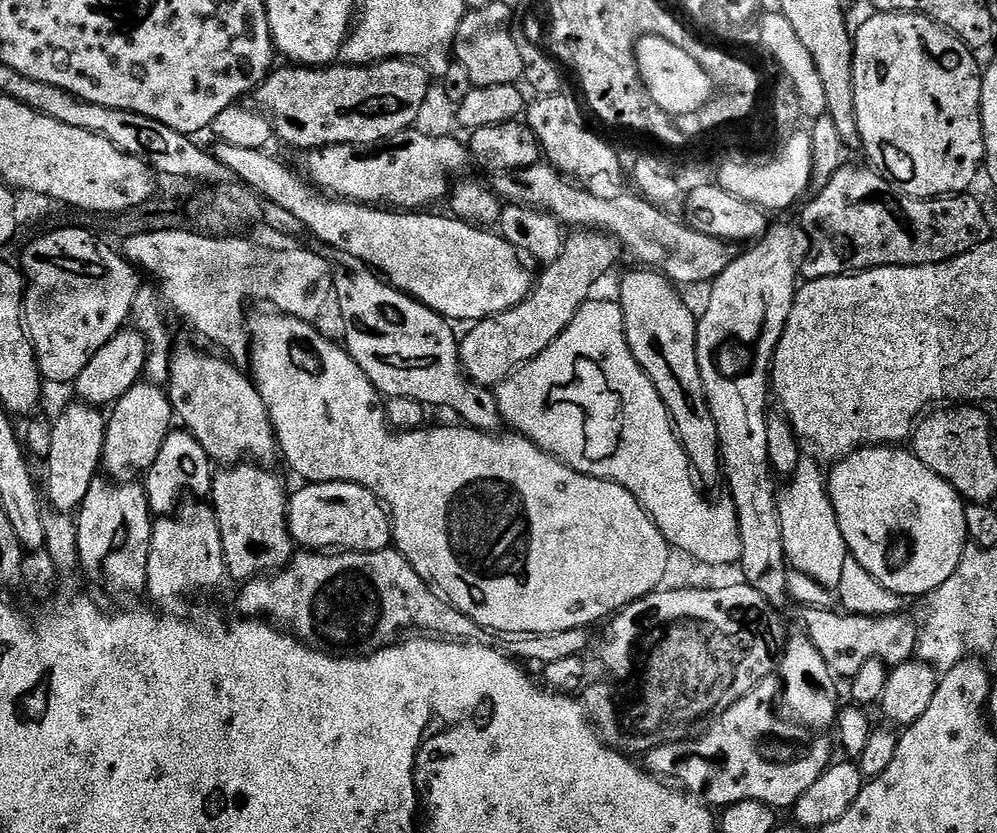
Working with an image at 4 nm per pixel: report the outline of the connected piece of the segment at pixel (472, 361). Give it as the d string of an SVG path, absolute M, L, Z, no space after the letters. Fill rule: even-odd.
M576 230L564 241L562 254L555 262L547 265L535 281L532 293L518 306L484 320L475 321L472 328L459 341L460 362L474 383L499 386L517 368L528 364L578 314L578 310L593 295L596 283L616 264L618 245L610 236L595 230Z

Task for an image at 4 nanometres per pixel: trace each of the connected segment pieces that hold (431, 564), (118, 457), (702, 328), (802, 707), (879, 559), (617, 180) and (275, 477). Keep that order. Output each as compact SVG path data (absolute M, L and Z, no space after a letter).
M264 310L268 312L260 312L256 317L251 317L250 320L250 375L252 382L255 384L258 394L262 394L262 402L266 402L266 410L270 414L270 422L272 428L276 432L276 443L278 445L279 455L284 456L284 460L301 476L301 481L309 484L325 484L326 482L338 482L339 480L347 480L350 484L360 484L366 490L370 490L376 495L380 501L386 505L392 518L392 544L396 551L401 552L406 558L406 562L410 562L410 566L414 566L414 570L420 575L425 582L431 584L445 600L448 601L451 607L457 608L462 614L466 614L466 618L470 618L478 626L489 628L492 632L524 632L528 636L545 636L546 634L554 634L562 630L574 630L575 628L588 628L601 620L607 621L609 618L621 612L627 604L633 604L636 600L641 600L643 596L649 596L651 592L657 591L662 574L665 573L666 562L670 551L670 545L666 542L666 538L662 534L662 530L658 530L658 526L652 521L648 511L641 506L634 498L634 494L630 494L630 490L626 490L620 484L615 484L613 480L599 480L593 476L582 474L578 470L574 470L569 464L563 464L556 457L551 456L548 452L543 452L537 444L527 440L526 437L519 434L511 434L512 436L504 436L505 434L493 434L491 432L479 432L477 428L467 426L459 426L460 428L432 428L427 430L415 431L397 431L393 430L388 425L387 414L385 412L385 401L379 390L371 384L370 378L363 372L362 367L358 366L348 349L341 346L339 343L327 340L319 333L315 323L299 320L293 316L285 316L284 313L275 310Z
M141 382L126 390L122 398L114 405L111 405L110 415L106 420L104 429L104 458L103 469L111 477L122 478L130 472L143 473L150 469L151 465L158 458L158 450L162 450L162 442L166 442L169 432L174 428L174 413L172 403L168 401L167 391L159 384Z
M773 223L769 227L767 234L761 240L755 241L751 245L749 252L744 252L735 257L730 266L726 266L726 270L722 270L722 274L711 281L712 293L710 306L707 307L706 314L698 319L696 326L696 353L698 354L698 370L702 370L702 386L706 390L706 398L710 406L710 414L714 414L714 426L718 426L718 442L720 443L720 459L722 461L722 476L727 482L727 495L732 501L732 505L736 507L736 517L738 518L738 530L742 538L742 554L740 555L740 564L746 572L746 582L754 590L758 590L758 594L762 594L762 598L768 600L769 605L780 606L783 601L789 599L787 592L787 574L790 569L788 556L784 553L784 539L782 538L782 526L780 525L780 505L778 503L778 487L777 481L774 479L772 471L772 463L768 461L767 454L767 420L770 415L768 408L768 400L770 404L770 373L772 370L772 356L776 352L778 342L782 338L782 334L786 330L786 322L790 318L790 310L794 306L794 298L798 287L798 261L802 256L802 249L805 247L806 237L803 227L799 223L796 224L776 224Z
M803 631L796 632L788 640L788 645L783 645L782 655L778 660L778 675L782 685L782 700L788 703L788 708L793 712L795 719L809 730L828 730L835 725L838 703L836 704L837 677L826 666L826 658L818 654L814 642Z
M886 444L861 446L848 456L839 457L833 464L836 465L833 466L832 473L829 471L826 476L828 497L834 506L834 514L838 518L838 526L842 530L842 538L846 538L846 546L851 559L862 562L862 566L866 566L868 573L874 574L874 578L878 578L878 582L882 582L882 586L886 586L886 590L894 590L894 594L905 598L911 598L911 596L924 598L935 591L936 588L942 586L957 570L965 545L970 540L966 526L966 514L964 513L966 504L962 497L942 477L934 474L934 470L930 470L930 466L926 466L919 460L915 452L904 446L889 446Z
M536 96L527 105L526 123L534 130L540 143L543 159L551 164L561 177L586 186L596 196L615 196L626 180L626 168L620 165L620 156L599 136L584 125L580 117L581 101L572 96Z
M255 462L234 463L212 478L210 507L221 531L224 566L229 577L247 582L267 577L285 568L294 555L288 529L288 498L284 480L276 472Z

